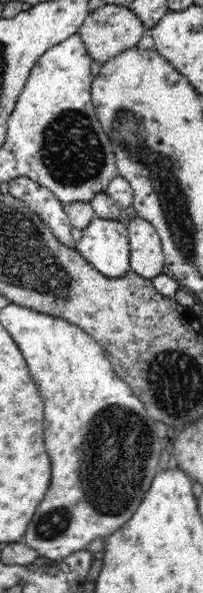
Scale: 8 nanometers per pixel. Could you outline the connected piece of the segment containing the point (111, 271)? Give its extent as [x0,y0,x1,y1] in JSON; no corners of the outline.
[81,216,130,277]

